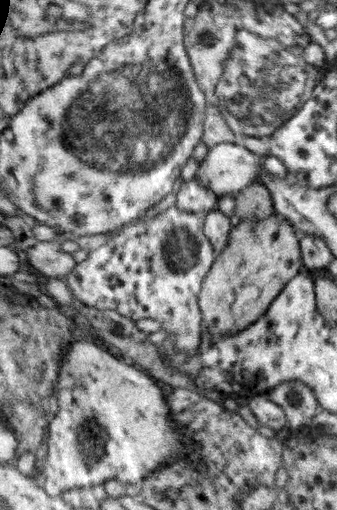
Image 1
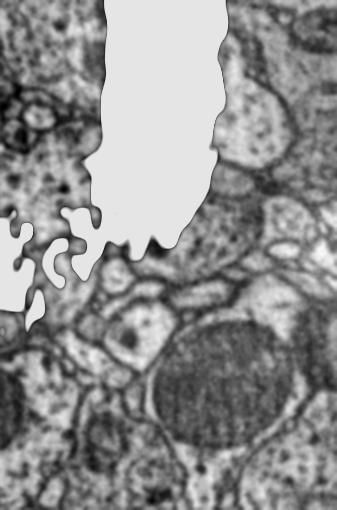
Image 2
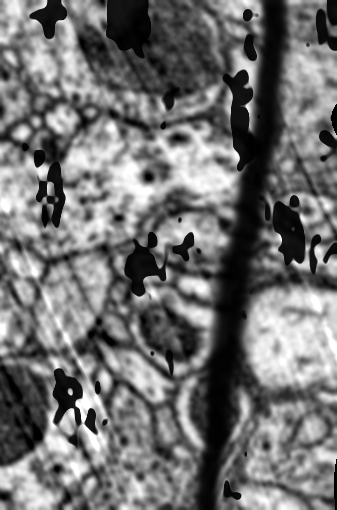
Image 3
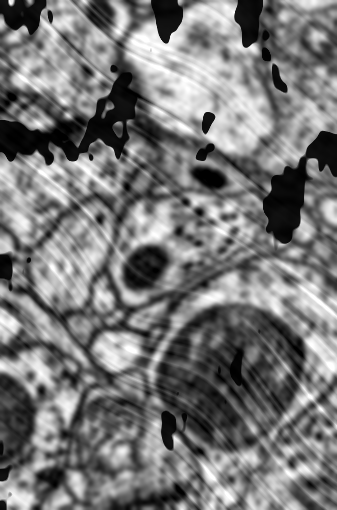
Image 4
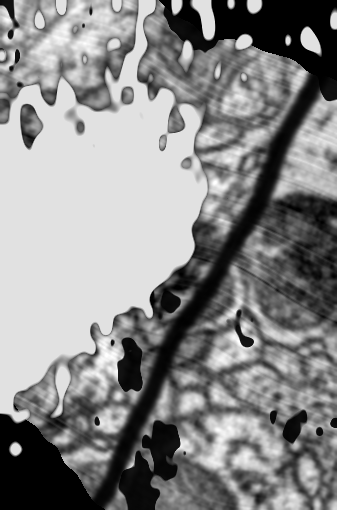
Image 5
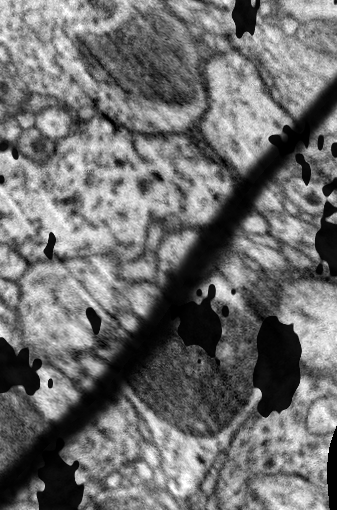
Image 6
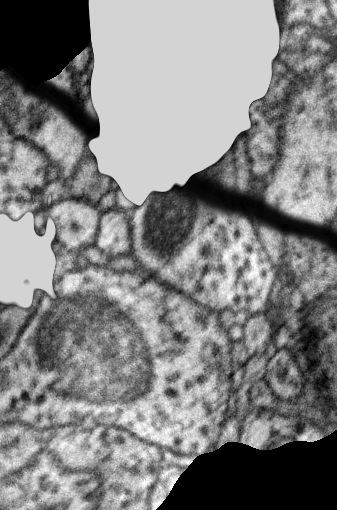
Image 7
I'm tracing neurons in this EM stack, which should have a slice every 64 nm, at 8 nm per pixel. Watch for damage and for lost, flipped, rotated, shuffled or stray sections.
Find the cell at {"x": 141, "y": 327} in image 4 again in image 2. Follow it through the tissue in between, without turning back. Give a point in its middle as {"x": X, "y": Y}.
{"x": 215, "y": 292}

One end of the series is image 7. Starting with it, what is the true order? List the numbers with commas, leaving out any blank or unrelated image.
7, 1, 4, 2, 6, 3, 5

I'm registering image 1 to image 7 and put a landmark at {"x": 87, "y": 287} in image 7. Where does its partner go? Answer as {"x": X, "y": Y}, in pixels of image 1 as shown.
{"x": 180, "y": 144}

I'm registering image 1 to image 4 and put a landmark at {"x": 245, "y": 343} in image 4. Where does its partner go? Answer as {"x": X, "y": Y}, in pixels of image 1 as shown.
{"x": 122, "y": 141}

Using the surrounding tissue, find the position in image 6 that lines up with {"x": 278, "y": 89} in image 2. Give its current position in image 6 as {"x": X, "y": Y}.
{"x": 288, "y": 105}

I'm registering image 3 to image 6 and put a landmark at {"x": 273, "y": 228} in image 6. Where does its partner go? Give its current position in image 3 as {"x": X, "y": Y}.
{"x": 266, "y": 245}

